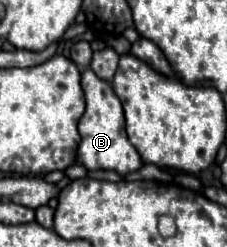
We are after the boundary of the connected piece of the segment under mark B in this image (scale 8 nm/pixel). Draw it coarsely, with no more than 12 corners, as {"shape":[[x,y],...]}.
{"shape":[[81,71],[75,163],[121,175],[145,163],[107,81]]}

